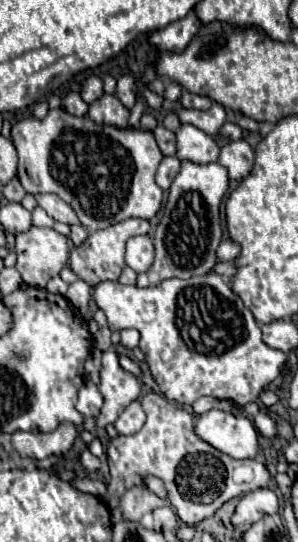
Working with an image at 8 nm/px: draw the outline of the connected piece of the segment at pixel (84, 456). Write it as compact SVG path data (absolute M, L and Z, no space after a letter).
M88 447L80 454L80 463L86 471L96 471L101 467L101 461L90 452Z

